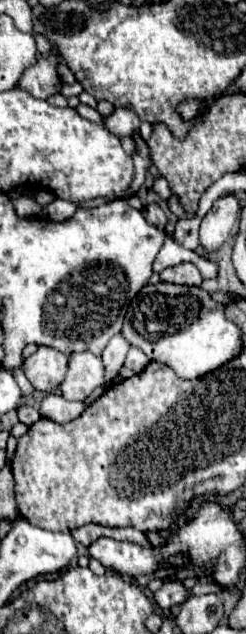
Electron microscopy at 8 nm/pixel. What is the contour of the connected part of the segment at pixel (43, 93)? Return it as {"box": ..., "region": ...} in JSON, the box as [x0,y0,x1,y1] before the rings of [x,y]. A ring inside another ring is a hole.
{"box":[19,55,61,99],"region":[[[49,55],[47,59],[39,59],[33,67],[29,67],[23,73],[19,87],[37,99],[47,99],[49,95],[59,93],[61,81],[57,75],[57,63],[59,55]]]}

